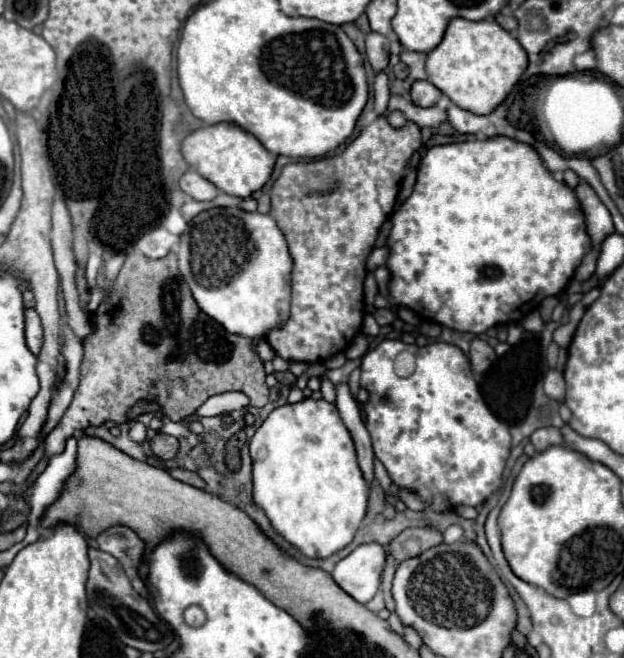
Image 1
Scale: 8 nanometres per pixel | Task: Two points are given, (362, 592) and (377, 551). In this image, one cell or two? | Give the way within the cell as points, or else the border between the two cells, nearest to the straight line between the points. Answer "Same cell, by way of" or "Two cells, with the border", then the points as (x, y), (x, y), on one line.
Same cell, by way of (364, 591)

